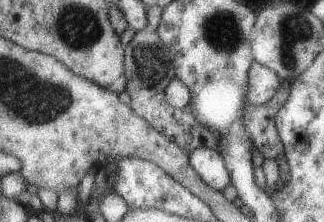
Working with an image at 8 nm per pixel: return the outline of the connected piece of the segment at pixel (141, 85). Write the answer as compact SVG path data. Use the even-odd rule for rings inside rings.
M150 25L138 31L133 40L124 46L126 92L131 96L130 108L154 130L163 134L187 154L200 147L219 151L219 136L193 117L190 104L182 109L175 109L166 102L164 91L171 80L176 78L170 56L171 54L160 44L156 30Z

